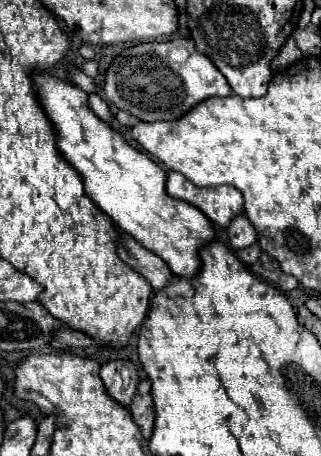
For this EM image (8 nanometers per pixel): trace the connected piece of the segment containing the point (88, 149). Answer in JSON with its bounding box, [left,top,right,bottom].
[40,76,214,278]

